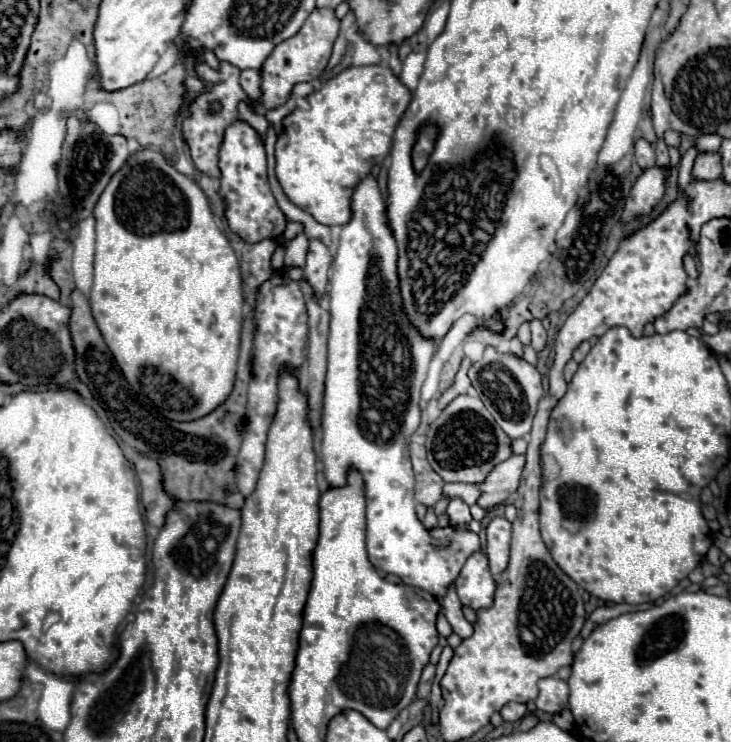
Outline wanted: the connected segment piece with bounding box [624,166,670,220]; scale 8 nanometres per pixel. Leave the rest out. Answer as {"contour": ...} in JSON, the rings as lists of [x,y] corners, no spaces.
{"contour":[[[652,166],[644,170],[626,200],[624,220],[632,220],[636,214],[648,214],[656,206],[656,202],[660,202],[666,192],[668,172],[668,166]]]}

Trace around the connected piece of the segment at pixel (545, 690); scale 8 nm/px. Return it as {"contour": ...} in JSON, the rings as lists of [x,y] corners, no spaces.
{"contour":[[[556,676],[542,678],[538,682],[538,688],[540,688],[540,694],[536,698],[538,710],[548,712],[548,714],[556,714],[568,706],[570,690],[568,690],[568,684],[564,680],[560,680]]]}

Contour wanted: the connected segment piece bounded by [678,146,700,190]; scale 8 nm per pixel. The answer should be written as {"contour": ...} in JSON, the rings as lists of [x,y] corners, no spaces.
{"contour":[[[692,146],[692,148],[688,148],[688,150],[684,152],[682,162],[680,162],[680,178],[678,178],[680,190],[684,190],[684,186],[692,180],[692,166],[694,166],[694,160],[696,160],[698,154],[700,154],[700,152],[698,152],[696,146]]]}

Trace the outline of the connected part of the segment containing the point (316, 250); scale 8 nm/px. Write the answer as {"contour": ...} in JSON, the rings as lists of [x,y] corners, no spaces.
{"contour":[[[310,240],[310,250],[304,264],[304,280],[312,286],[314,296],[320,300],[326,292],[328,284],[328,270],[330,270],[330,250],[320,240]]]}

